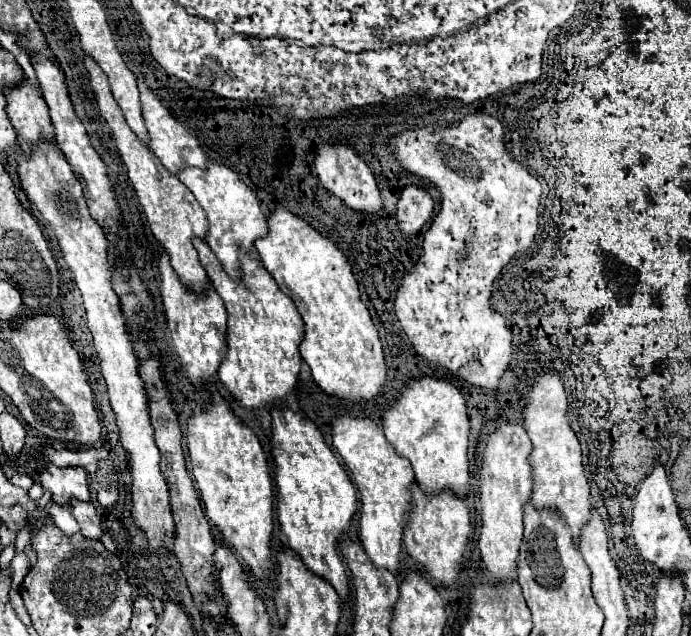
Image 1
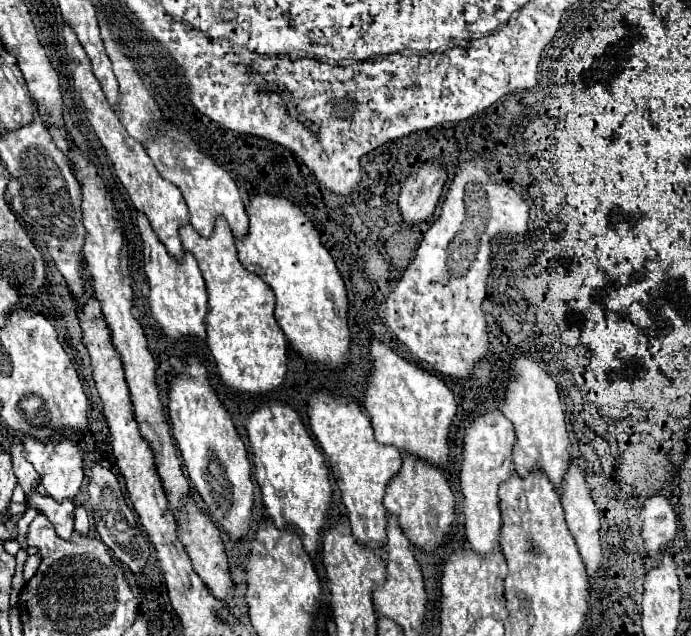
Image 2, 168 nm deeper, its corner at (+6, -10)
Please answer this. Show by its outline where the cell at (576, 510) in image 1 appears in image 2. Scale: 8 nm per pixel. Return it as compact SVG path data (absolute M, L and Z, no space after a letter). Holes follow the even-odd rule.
M518 356L514 360L514 376L508 382L508 390L500 410L508 420L512 420L516 430L516 446L512 450L514 452L512 456L518 474L524 476L534 466L540 466L548 476L548 480L560 492L560 484L570 462L570 452L568 452L570 440L568 440L568 430L566 430L556 382L532 358Z

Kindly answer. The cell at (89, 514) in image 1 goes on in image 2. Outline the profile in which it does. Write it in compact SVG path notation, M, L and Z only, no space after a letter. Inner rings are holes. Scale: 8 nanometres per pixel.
M34 486L32 492L26 496L26 504L30 508L38 510L40 514L44 514L60 538L64 538L64 540L70 538L70 534L74 530L74 504L72 504L72 500L56 502L50 496L40 496L38 488Z

